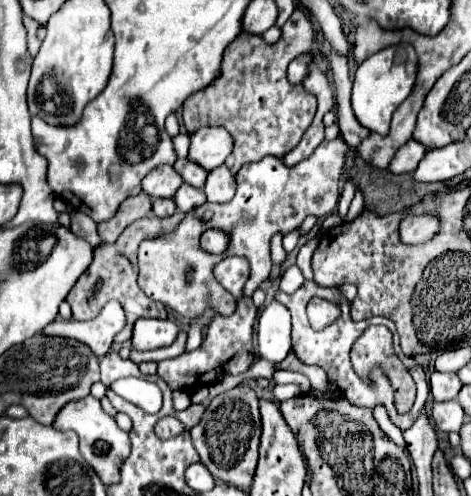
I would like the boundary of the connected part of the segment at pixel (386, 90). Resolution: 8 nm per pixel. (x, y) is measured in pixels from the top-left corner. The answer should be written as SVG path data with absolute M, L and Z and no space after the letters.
M396 44L388 46L370 58L366 58L354 76L352 88L352 110L358 122L378 134L388 134L392 112L408 98L416 80L416 52L410 44Z

